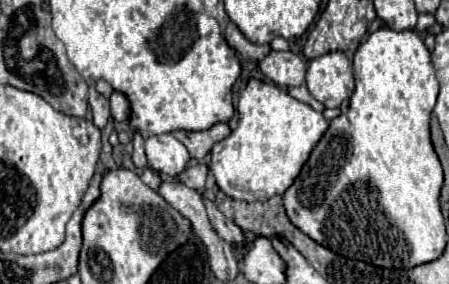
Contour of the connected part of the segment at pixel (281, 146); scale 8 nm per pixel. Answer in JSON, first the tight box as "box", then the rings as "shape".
{"box":[210,78,328,202],"shape":[[[250,78],[238,98],[238,126],[214,144],[210,170],[222,192],[236,200],[256,202],[284,194],[308,160],[308,154],[328,128],[326,118],[308,104],[292,98],[286,90]]]}

